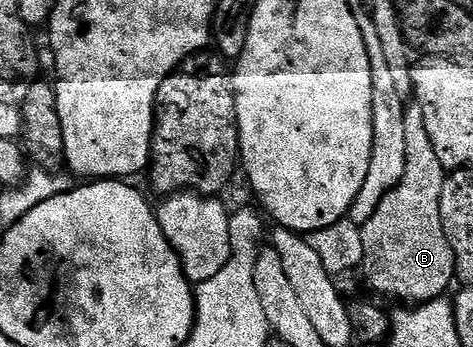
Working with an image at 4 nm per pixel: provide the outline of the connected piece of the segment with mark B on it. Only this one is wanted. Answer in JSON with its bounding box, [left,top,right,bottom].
[360,105,457,305]

